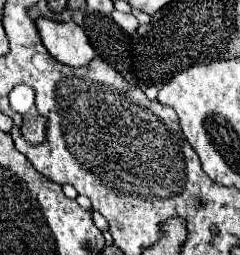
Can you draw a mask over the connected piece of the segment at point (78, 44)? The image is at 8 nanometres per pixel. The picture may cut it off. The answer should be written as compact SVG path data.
M39 17L35 25L47 51L63 65L87 67L95 57L95 49L89 45L85 31L77 23L57 23Z

